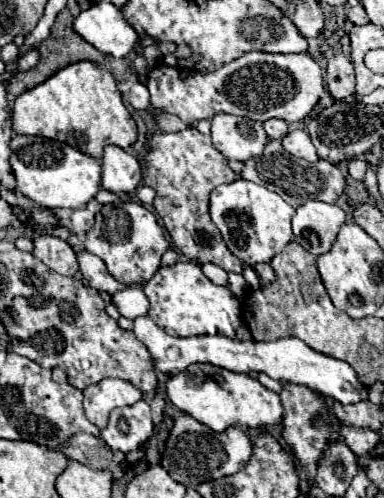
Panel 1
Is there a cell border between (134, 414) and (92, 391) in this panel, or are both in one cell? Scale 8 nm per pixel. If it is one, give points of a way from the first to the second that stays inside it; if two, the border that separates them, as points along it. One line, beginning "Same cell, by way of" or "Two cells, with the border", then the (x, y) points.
Two cells, with the border (100, 430), (107, 426), (113, 409), (133, 405), (133, 403), (143, 398)

